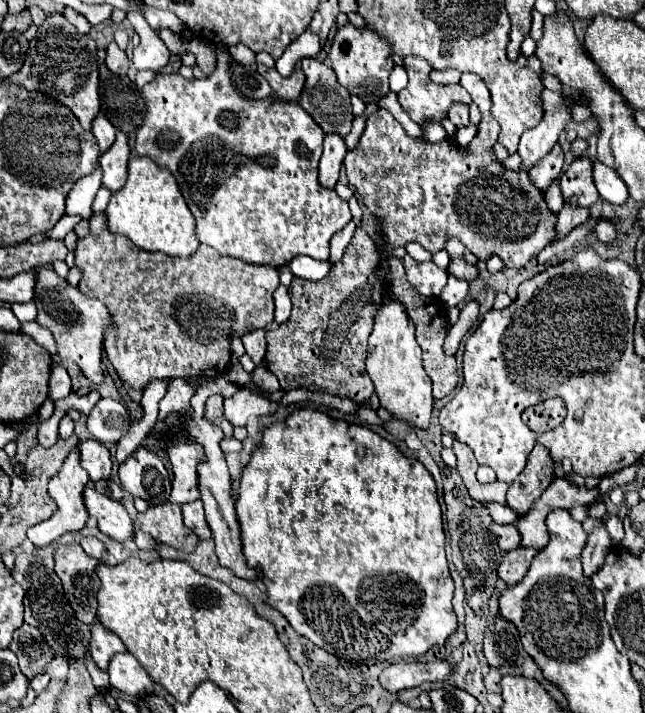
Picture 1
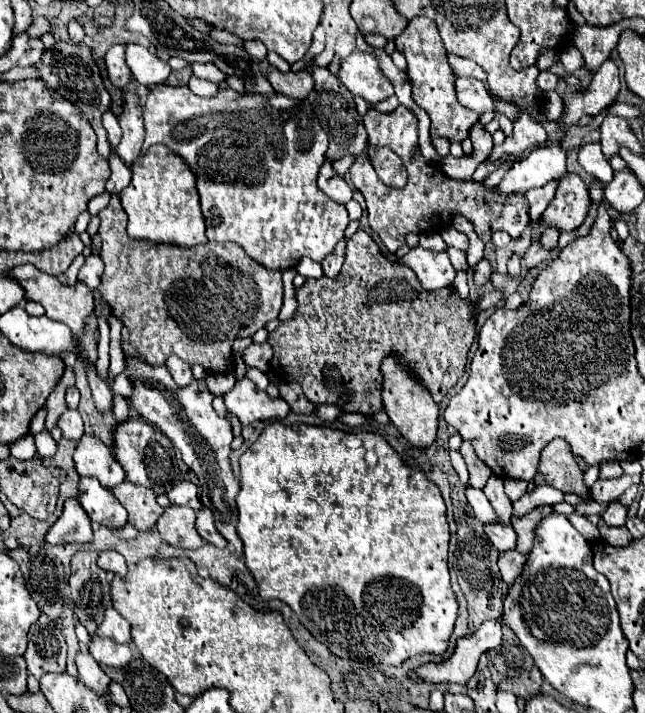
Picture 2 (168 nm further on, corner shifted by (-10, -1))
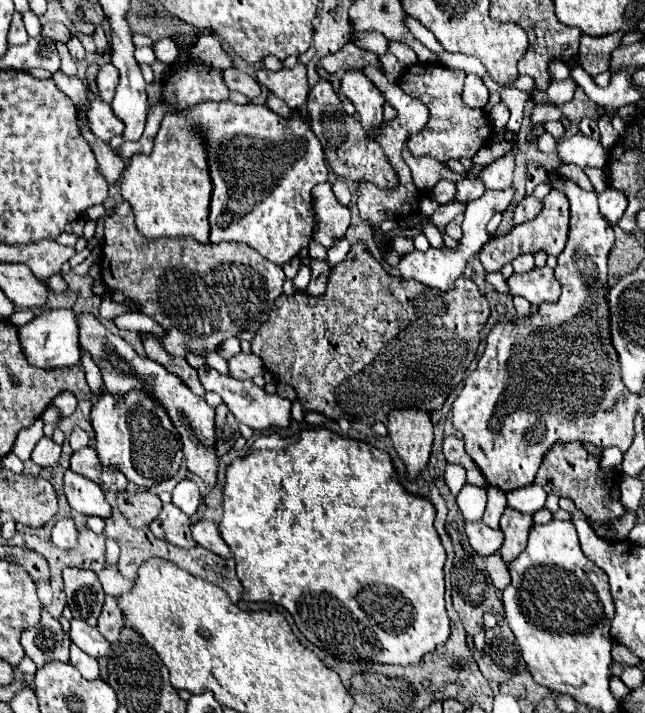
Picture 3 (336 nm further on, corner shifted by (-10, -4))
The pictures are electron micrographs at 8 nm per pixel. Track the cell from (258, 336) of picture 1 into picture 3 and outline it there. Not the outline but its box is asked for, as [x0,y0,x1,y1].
[228,352,266,380]

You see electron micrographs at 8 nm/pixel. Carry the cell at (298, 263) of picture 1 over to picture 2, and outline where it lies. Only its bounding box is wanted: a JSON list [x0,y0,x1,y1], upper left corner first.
[296,257,324,279]

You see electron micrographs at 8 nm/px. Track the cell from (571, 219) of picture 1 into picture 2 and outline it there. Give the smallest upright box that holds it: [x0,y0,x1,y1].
[522,243,550,269]

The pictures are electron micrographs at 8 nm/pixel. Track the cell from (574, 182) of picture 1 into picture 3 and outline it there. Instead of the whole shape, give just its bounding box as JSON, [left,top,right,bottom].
[480,190,570,272]

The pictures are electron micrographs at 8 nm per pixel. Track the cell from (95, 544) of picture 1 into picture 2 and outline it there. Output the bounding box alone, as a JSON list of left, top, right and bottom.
[98,551,126,579]

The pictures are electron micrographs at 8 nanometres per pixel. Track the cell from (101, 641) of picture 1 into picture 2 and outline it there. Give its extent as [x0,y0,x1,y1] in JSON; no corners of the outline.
[96,607,132,643]

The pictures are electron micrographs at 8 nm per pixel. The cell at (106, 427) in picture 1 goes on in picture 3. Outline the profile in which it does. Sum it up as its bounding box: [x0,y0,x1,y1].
[18,310,82,368]

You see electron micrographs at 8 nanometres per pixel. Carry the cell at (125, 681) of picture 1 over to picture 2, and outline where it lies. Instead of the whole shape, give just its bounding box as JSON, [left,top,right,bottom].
[88,635,132,667]

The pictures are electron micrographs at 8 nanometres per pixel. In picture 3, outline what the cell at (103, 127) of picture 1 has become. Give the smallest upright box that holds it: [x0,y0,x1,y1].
[88,96,124,142]

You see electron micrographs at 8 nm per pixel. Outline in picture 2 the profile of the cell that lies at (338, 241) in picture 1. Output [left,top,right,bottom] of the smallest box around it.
[320,241,346,277]

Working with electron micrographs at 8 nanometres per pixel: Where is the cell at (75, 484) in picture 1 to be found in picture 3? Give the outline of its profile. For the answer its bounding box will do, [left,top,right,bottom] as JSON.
[52,516,78,548]

